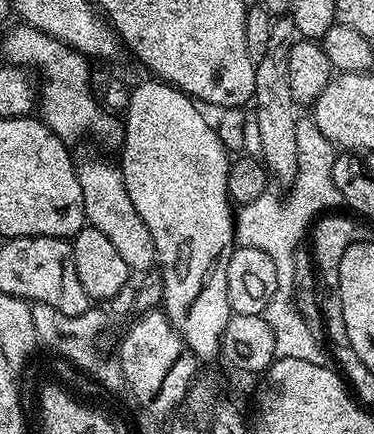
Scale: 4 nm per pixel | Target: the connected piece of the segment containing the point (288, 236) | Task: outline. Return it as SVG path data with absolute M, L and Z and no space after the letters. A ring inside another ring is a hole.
M301 118L297 121L298 130L298 172L288 189L289 197L282 204L273 204L266 212L253 212L252 207L245 206L236 213L235 216L235 240L242 248L258 248L267 254L275 262L276 270L276 292L272 295L271 302L267 304L264 310L265 321L274 331L276 354L279 358L300 358L305 362L313 362L315 365L324 367L327 363L327 354L323 347L317 342L318 335L312 330L304 317L302 316L297 301L295 300L294 278L296 268L295 255L302 247L301 239L306 239L311 225L317 217L328 213L330 210L337 210L342 207L343 201L339 186L335 186L333 177L333 161L335 159L335 146L319 130L319 126L314 124L312 119Z

